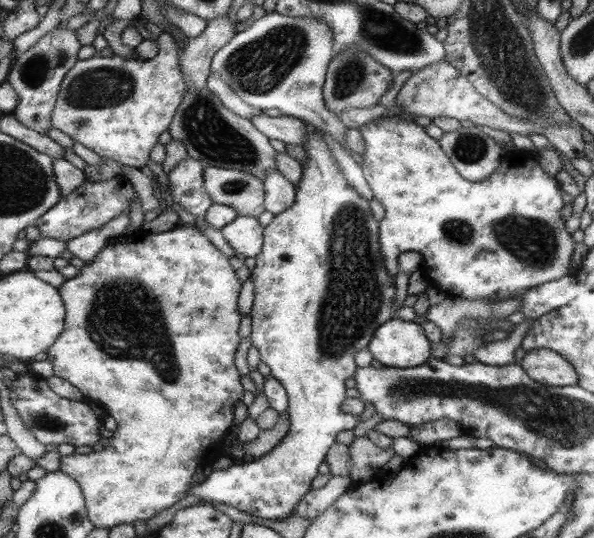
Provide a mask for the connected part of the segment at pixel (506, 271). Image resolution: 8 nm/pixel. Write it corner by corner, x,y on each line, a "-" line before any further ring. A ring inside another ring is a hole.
397,114
391,115
389,118
383,118
383,120
371,120
358,127
363,143
365,143
365,152
361,155
362,162
360,164
363,177
372,191
372,198
377,199
385,210
385,214
379,222
379,231
381,254
384,255
384,265
388,269
389,274
393,278
397,275
397,255
399,253
415,251
415,253
419,253
425,259
423,268
429,273
433,286
441,289
447,296
477,301
515,298
515,294
520,289
527,291
527,289
533,286
560,280
561,277
567,276
567,265
569,265
569,259
571,259
571,253
573,253
573,241
565,233
563,221
559,217
559,209
563,205
561,203
561,189
559,189
557,181
551,179
551,175
547,175
541,169
539,161
533,155
529,155
527,151
525,153
516,149
505,151
501,157
501,163
491,172
491,175
488,175
484,180
471,182
456,172
455,166
440,148
439,142
427,135
423,128
412,122
412,120
401,120

